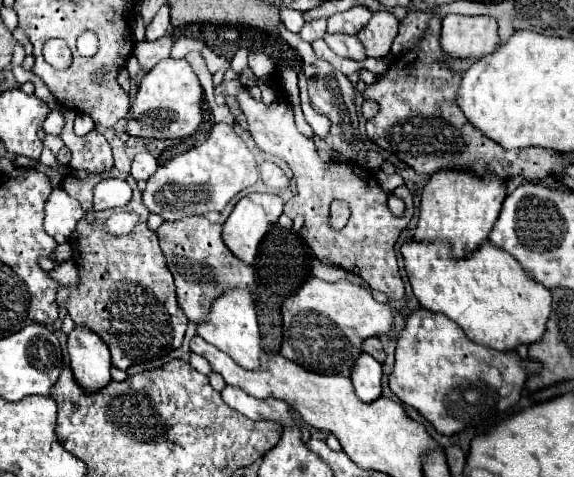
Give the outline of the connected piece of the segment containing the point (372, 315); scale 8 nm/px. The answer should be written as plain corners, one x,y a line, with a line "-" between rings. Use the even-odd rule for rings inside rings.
307,278
299,290
295,290
289,298
281,304
283,316
283,344
281,354
299,366
319,372
319,374
343,374
349,376
349,370
355,362
355,356
361,352
361,344
369,336
381,336
391,330
393,314
387,304
379,304
373,300
371,292
361,286
351,284
349,280
339,282
325,282
321,278

